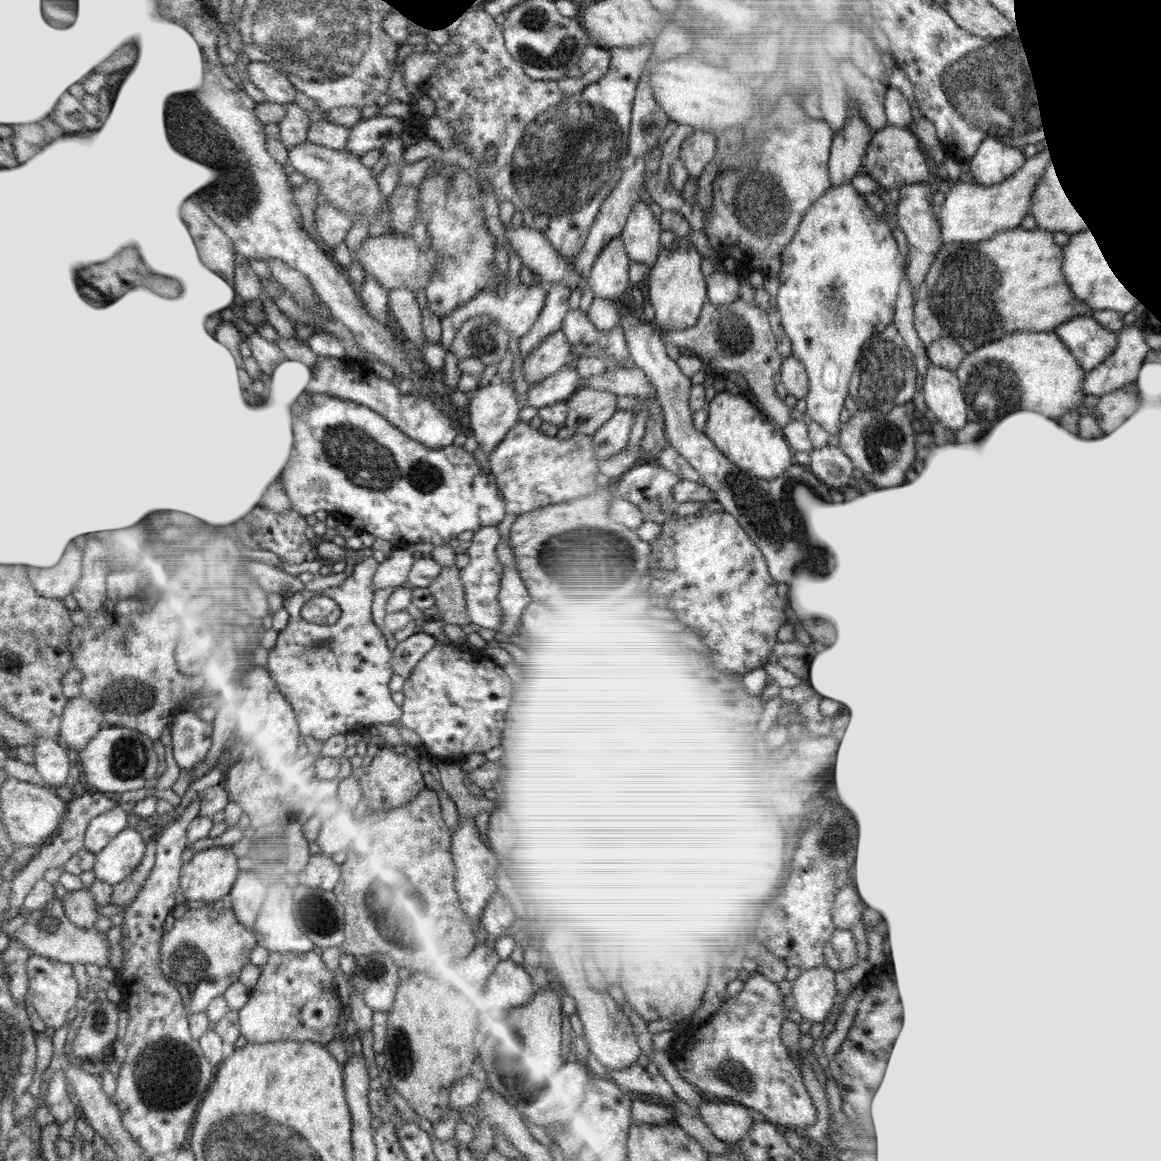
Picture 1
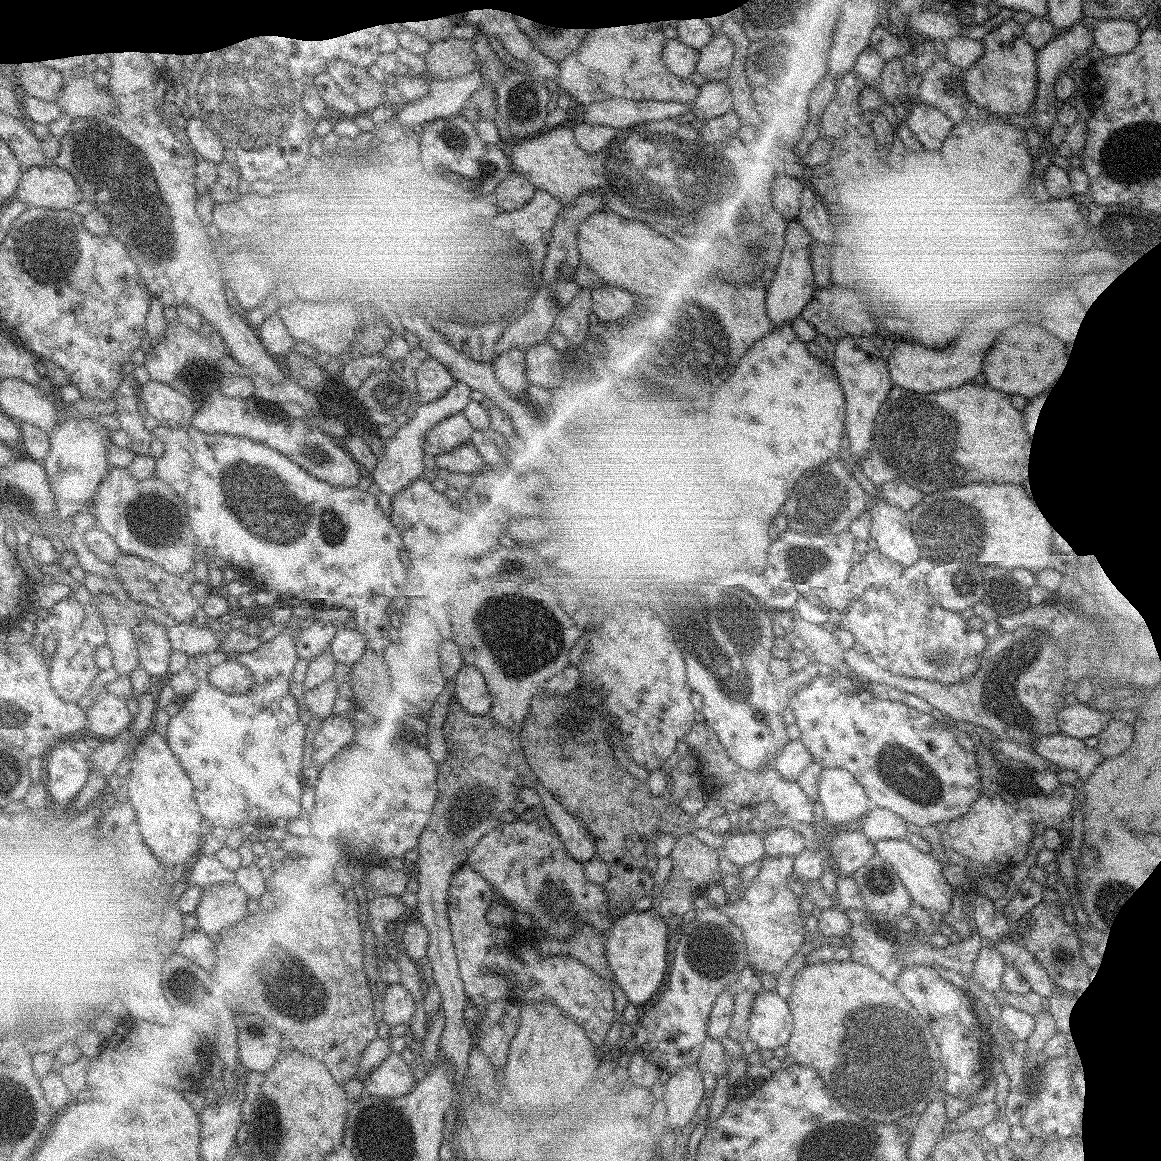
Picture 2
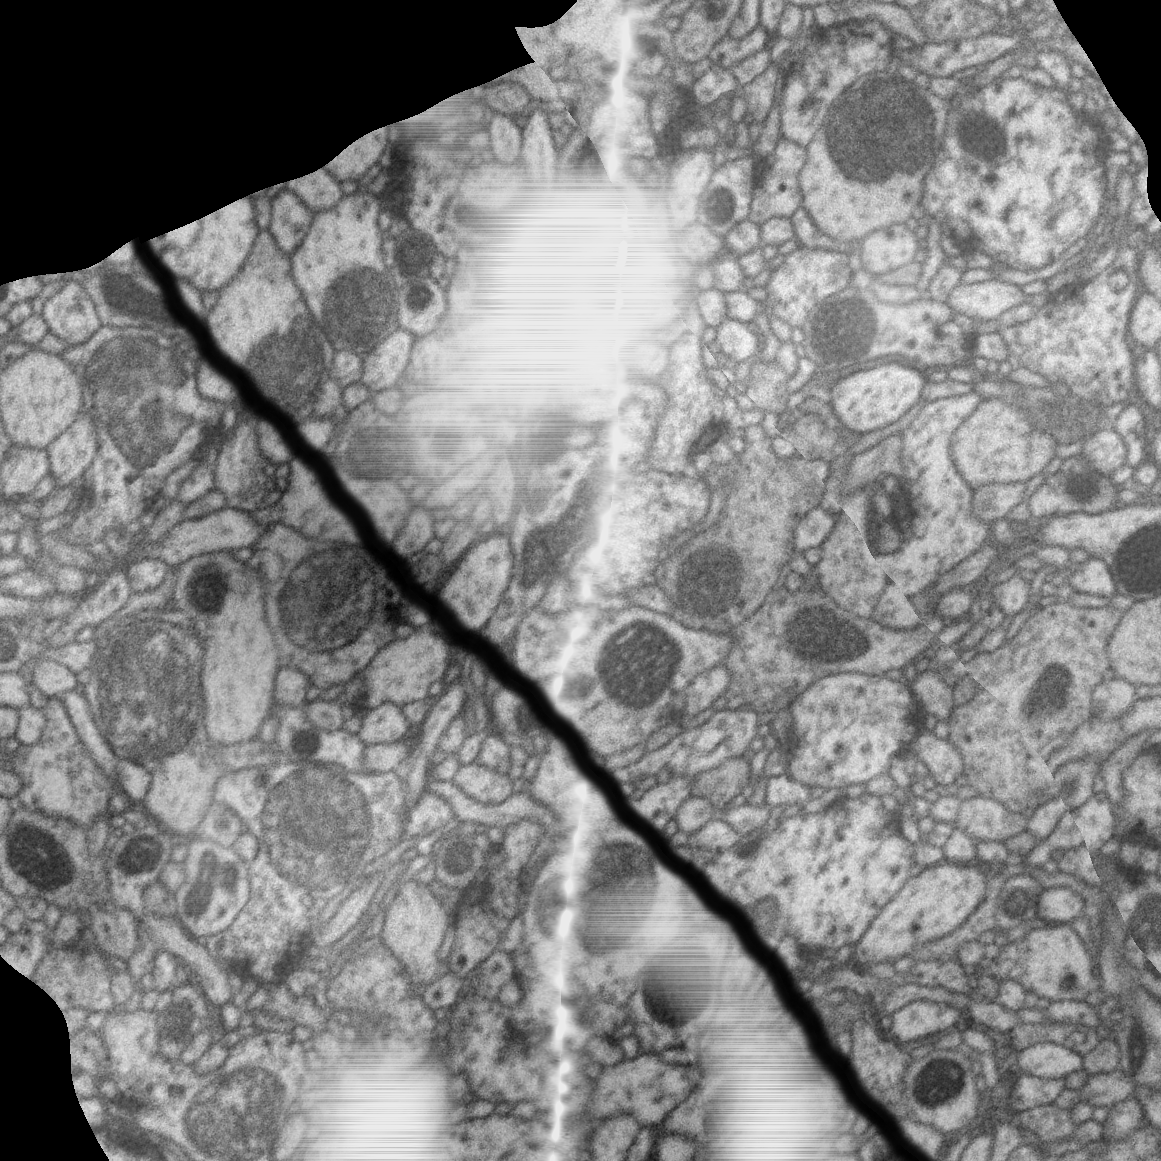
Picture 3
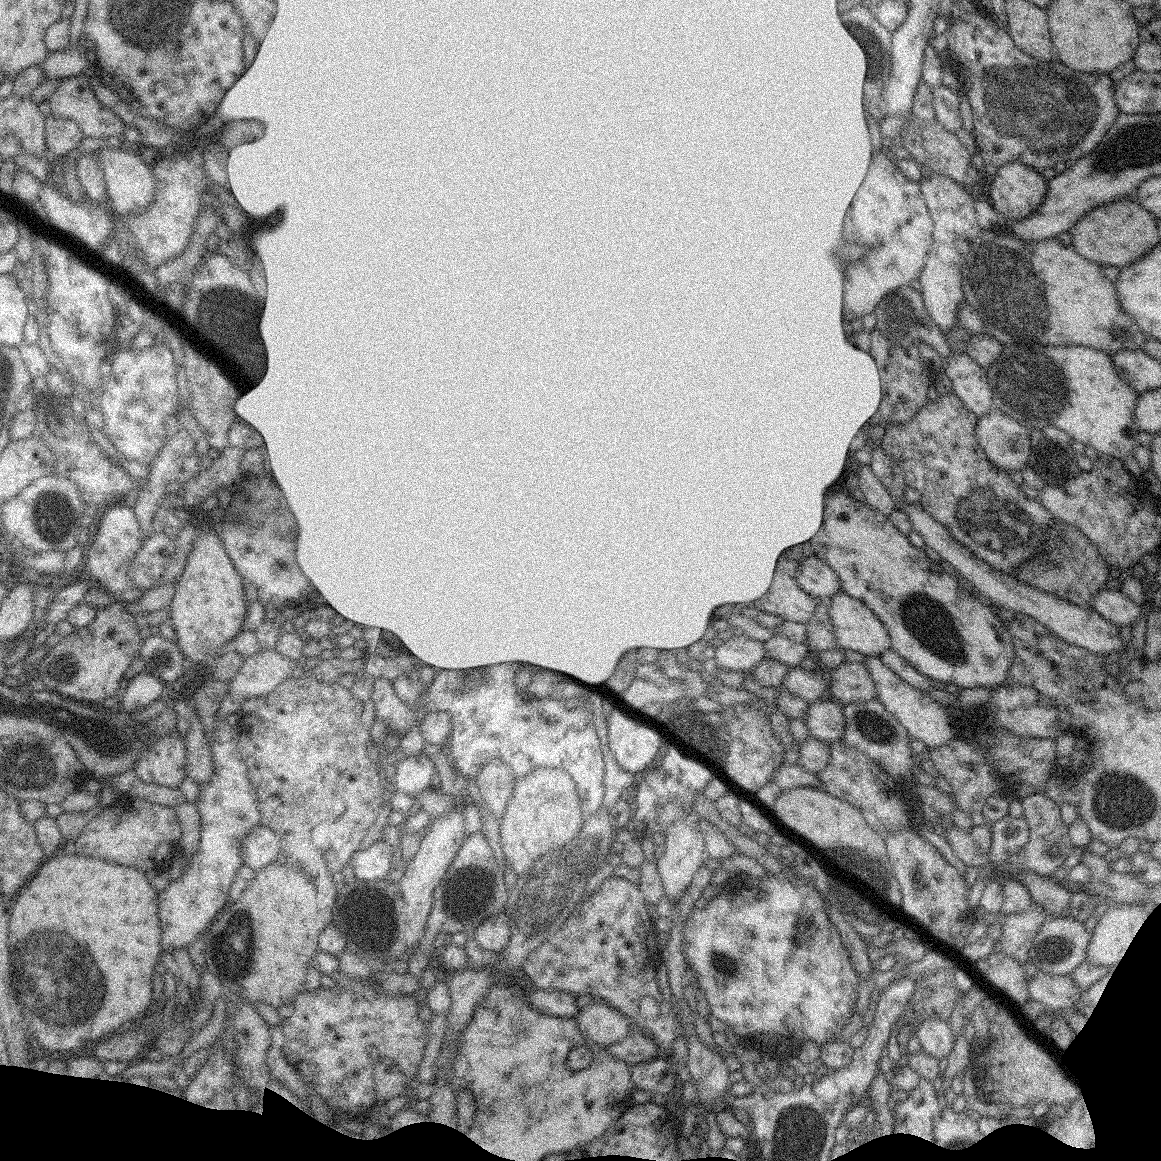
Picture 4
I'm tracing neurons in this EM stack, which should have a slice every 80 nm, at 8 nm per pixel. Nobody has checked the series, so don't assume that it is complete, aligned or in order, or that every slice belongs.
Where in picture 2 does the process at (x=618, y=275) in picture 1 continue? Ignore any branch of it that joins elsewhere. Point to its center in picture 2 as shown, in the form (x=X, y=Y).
(x=509, y=369)

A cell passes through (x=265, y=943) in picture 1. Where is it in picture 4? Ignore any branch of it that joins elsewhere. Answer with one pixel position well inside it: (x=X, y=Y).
(x=163, y=763)

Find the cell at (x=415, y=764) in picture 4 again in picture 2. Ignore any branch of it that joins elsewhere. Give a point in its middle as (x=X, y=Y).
(x=399, y=1006)

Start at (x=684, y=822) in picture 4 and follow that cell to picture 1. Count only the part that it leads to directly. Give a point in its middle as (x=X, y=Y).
(x=813, y=988)

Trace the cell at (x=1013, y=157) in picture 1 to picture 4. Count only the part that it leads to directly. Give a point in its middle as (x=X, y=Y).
(x=1017, y=190)

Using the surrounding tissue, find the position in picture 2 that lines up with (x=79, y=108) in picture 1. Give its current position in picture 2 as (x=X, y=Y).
(x=36, y=144)

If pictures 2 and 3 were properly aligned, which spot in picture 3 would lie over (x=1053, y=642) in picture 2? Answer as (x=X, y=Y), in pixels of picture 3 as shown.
(x=440, y=192)

